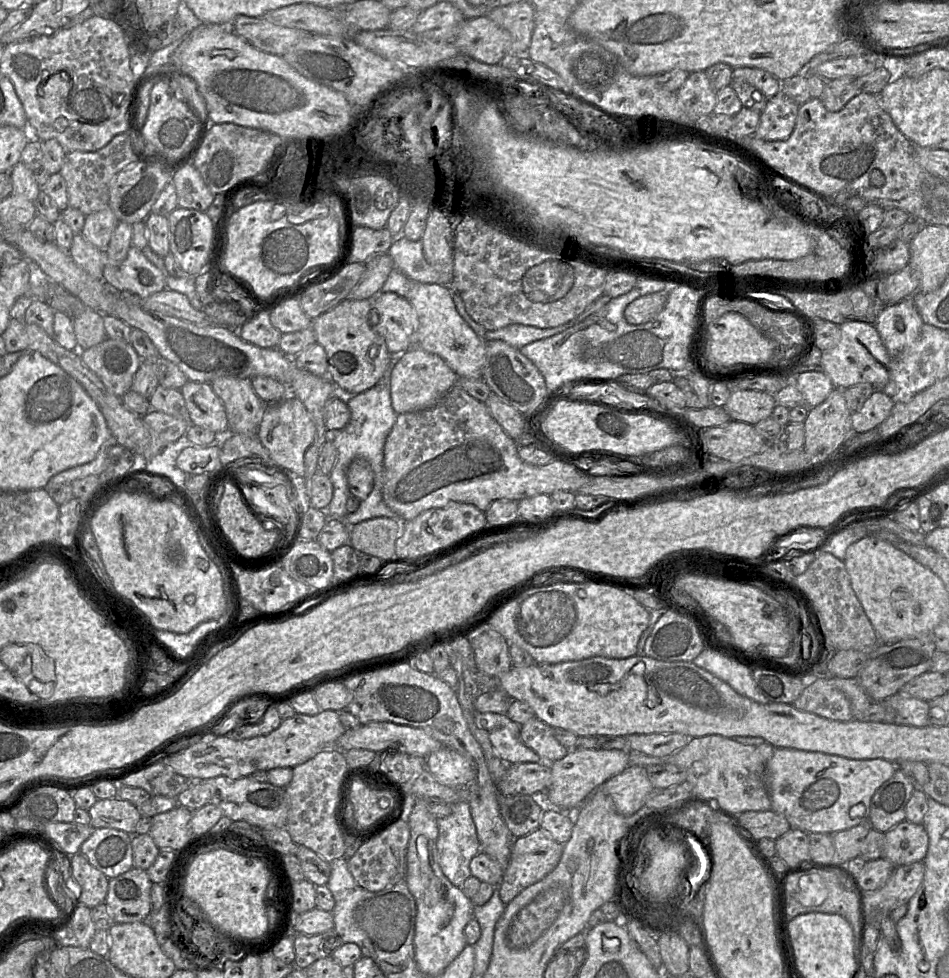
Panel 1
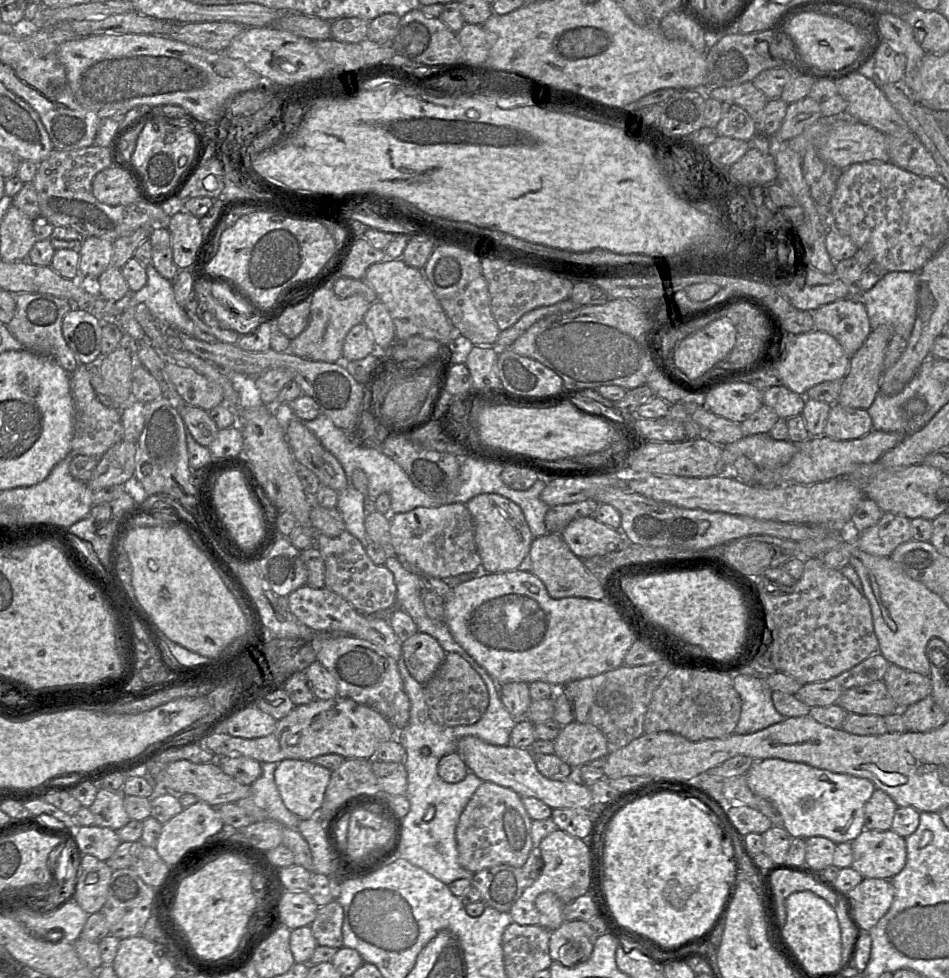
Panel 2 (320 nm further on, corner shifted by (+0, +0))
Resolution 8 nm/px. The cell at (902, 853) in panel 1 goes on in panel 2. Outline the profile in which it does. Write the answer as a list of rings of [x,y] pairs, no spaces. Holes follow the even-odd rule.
[[[889,829],[863,830],[852,842],[851,867],[863,878],[891,880],[906,864],[905,838]]]

